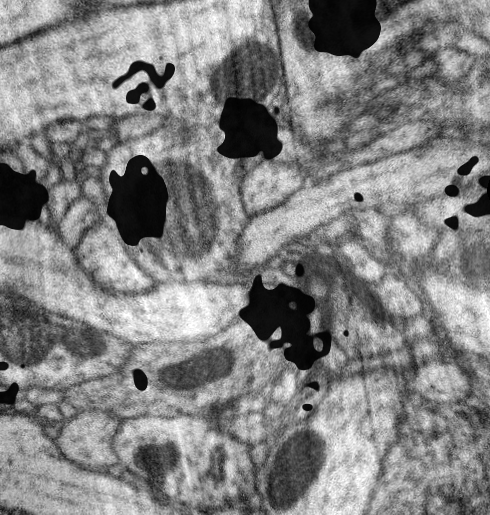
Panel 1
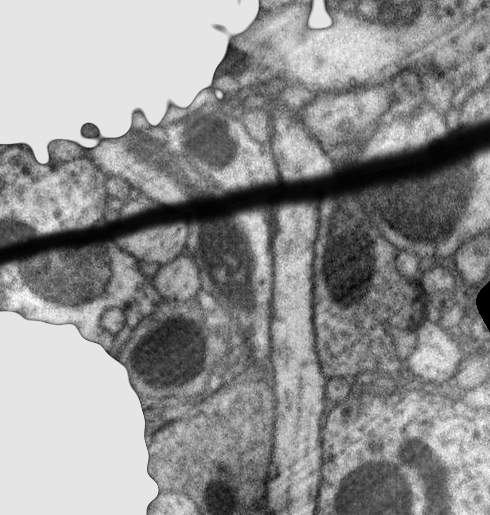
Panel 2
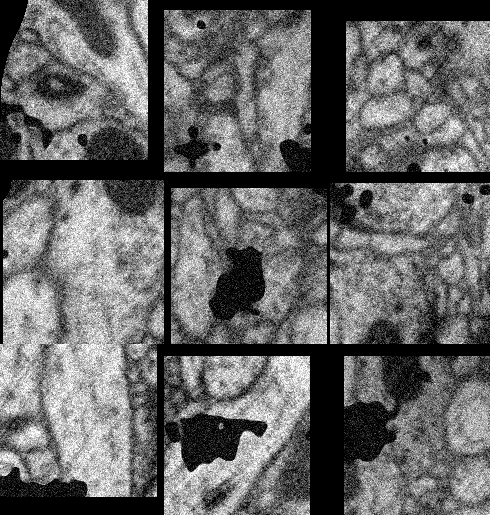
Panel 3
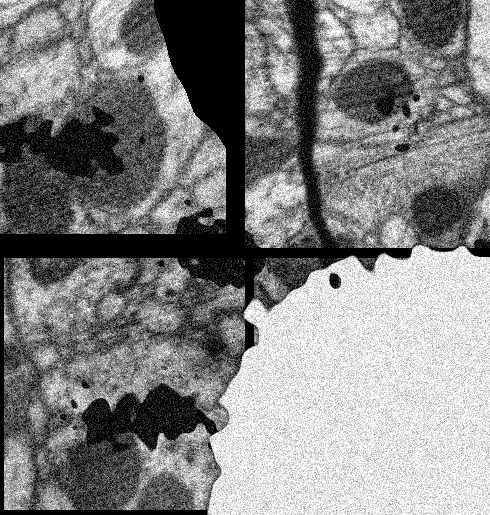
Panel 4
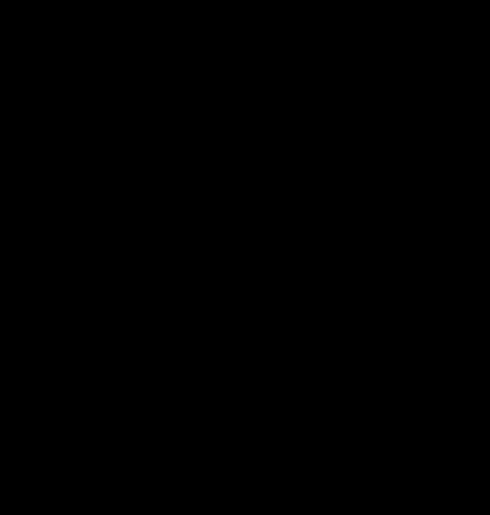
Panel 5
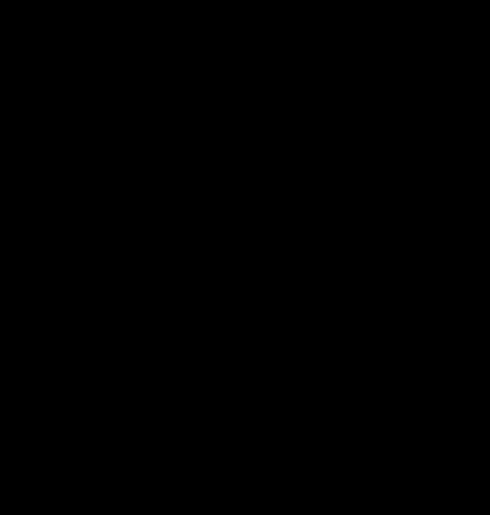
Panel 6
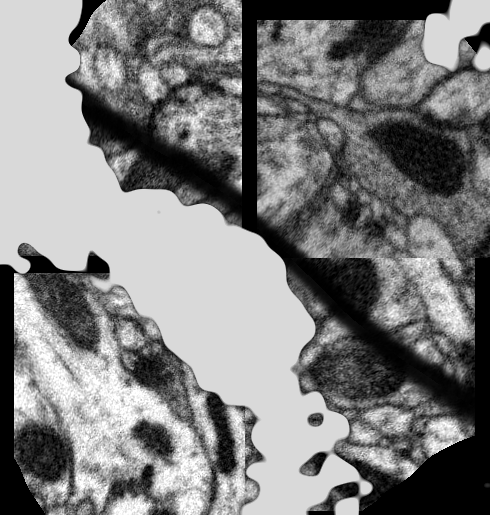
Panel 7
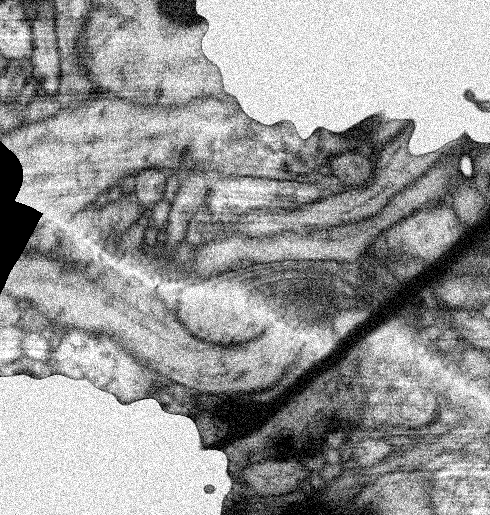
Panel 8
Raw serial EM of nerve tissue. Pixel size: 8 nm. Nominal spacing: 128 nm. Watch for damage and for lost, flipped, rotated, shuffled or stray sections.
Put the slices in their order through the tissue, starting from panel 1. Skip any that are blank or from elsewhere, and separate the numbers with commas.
1, 3, 8, 7, 4, 2

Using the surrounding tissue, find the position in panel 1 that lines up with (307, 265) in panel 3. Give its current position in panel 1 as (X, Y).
(239, 264)

